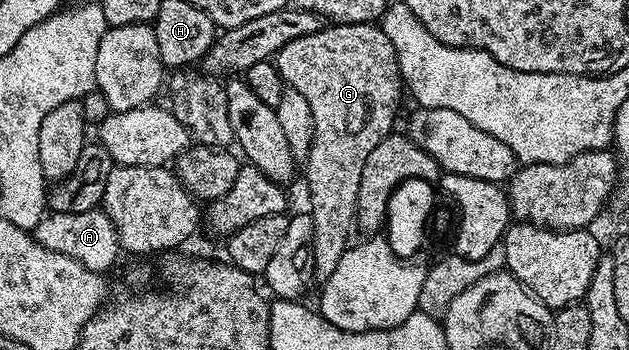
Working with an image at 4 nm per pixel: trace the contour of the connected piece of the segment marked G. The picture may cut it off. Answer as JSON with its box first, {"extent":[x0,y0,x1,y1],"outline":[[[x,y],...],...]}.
{"extent":[273,22,401,284],"outline":[[[341,22],[338,24],[324,25],[322,30],[313,32],[313,36],[301,36],[297,40],[289,40],[289,44],[285,44],[285,48],[281,48],[275,53],[273,61],[284,83],[286,83],[290,89],[301,92],[301,96],[305,96],[306,102],[309,103],[309,109],[313,111],[313,144],[309,148],[309,156],[305,160],[305,166],[307,166],[307,194],[311,197],[309,213],[313,220],[314,281],[322,284],[336,271],[337,264],[340,263],[342,254],[352,245],[353,238],[351,238],[351,230],[354,231],[356,229],[355,213],[357,212],[357,188],[361,184],[361,168],[365,168],[365,160],[373,153],[373,148],[377,148],[377,144],[381,144],[381,140],[388,138],[396,129],[395,113],[399,110],[399,88],[401,92],[399,61],[397,60],[395,49],[389,40],[389,36],[385,36],[382,25],[369,22]]]}

